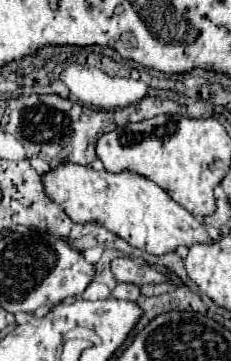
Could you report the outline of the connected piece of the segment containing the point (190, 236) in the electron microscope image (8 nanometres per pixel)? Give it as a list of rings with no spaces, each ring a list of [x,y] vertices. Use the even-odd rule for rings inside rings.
[[[63,162],[43,176],[43,184],[47,196],[61,204],[73,222],[97,222],[131,246],[149,254],[161,256],[175,252],[179,246],[213,244],[213,238],[205,232],[203,224],[145,176],[133,172],[99,172],[91,166]]]

